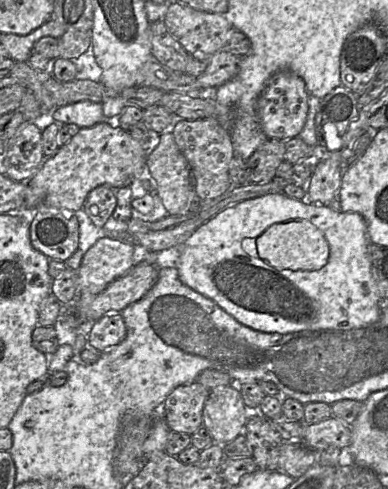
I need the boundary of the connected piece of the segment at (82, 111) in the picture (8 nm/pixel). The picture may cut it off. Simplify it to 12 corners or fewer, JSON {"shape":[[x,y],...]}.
{"shape":[[80,101],[52,111],[65,125],[89,128],[105,122],[119,126],[119,117],[107,118],[102,103]]}

